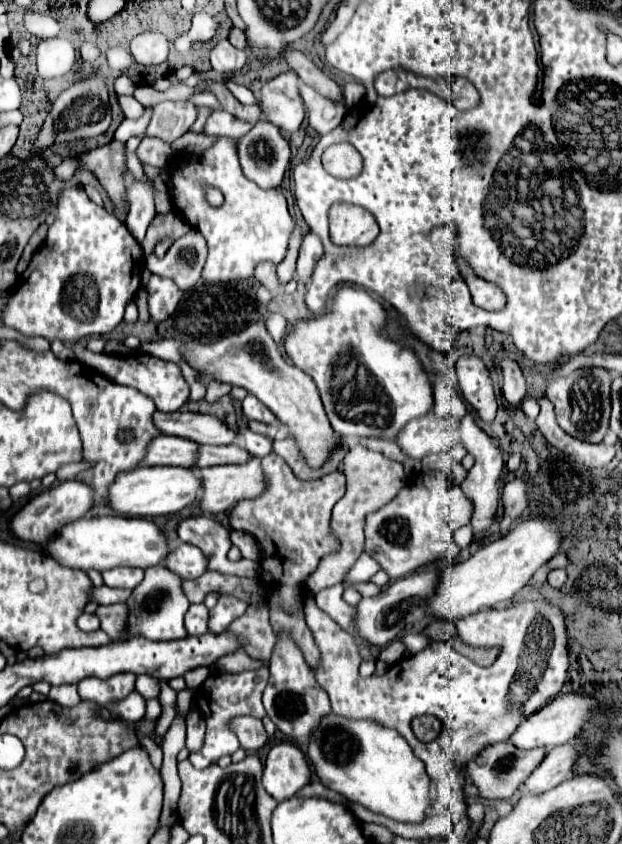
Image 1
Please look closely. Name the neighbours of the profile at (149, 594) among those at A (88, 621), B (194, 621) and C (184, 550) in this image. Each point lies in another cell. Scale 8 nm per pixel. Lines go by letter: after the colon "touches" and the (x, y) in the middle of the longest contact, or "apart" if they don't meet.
A: apart
B: touches (184, 620)
C: touches (172, 571)

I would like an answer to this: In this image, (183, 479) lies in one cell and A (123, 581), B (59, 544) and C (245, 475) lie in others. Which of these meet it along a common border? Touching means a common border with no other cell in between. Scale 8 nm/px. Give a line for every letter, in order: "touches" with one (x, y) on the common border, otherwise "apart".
A: apart
B: touches (133, 516)
C: touches (202, 482)

